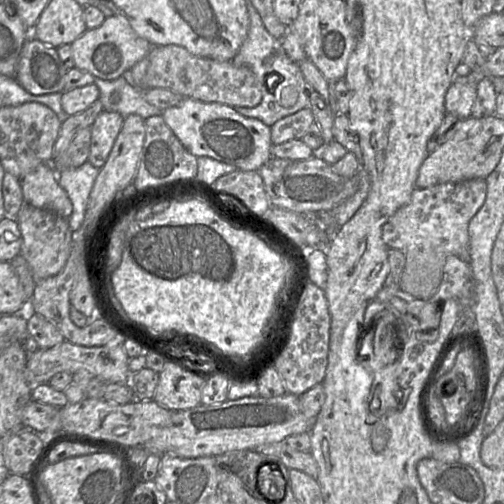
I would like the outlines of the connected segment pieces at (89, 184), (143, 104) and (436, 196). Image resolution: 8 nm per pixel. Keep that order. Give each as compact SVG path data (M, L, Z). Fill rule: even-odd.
M89 161L74 169L57 173L57 181L72 203L72 213L67 218L70 229L75 232L84 220L88 199L99 173Z
M148 57L138 61L131 71L135 86L129 85L125 79L118 79L113 83L103 83L94 80L99 89L99 99L106 111L113 111L121 114L124 118L136 114L144 120L156 115L162 115L162 111L149 104L141 90L141 82L146 74L149 65Z
M481 178L416 188L409 202L399 208L382 227L382 240L389 247L387 256L390 270L373 301L389 302L391 298L399 297L407 303L429 302L438 291L446 258L457 256L462 261L469 262L468 224L482 207L486 191L486 181Z

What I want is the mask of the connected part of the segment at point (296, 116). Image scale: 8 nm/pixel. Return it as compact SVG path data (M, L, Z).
M309 107L280 119L270 127L272 145L302 139L313 123L315 120Z

